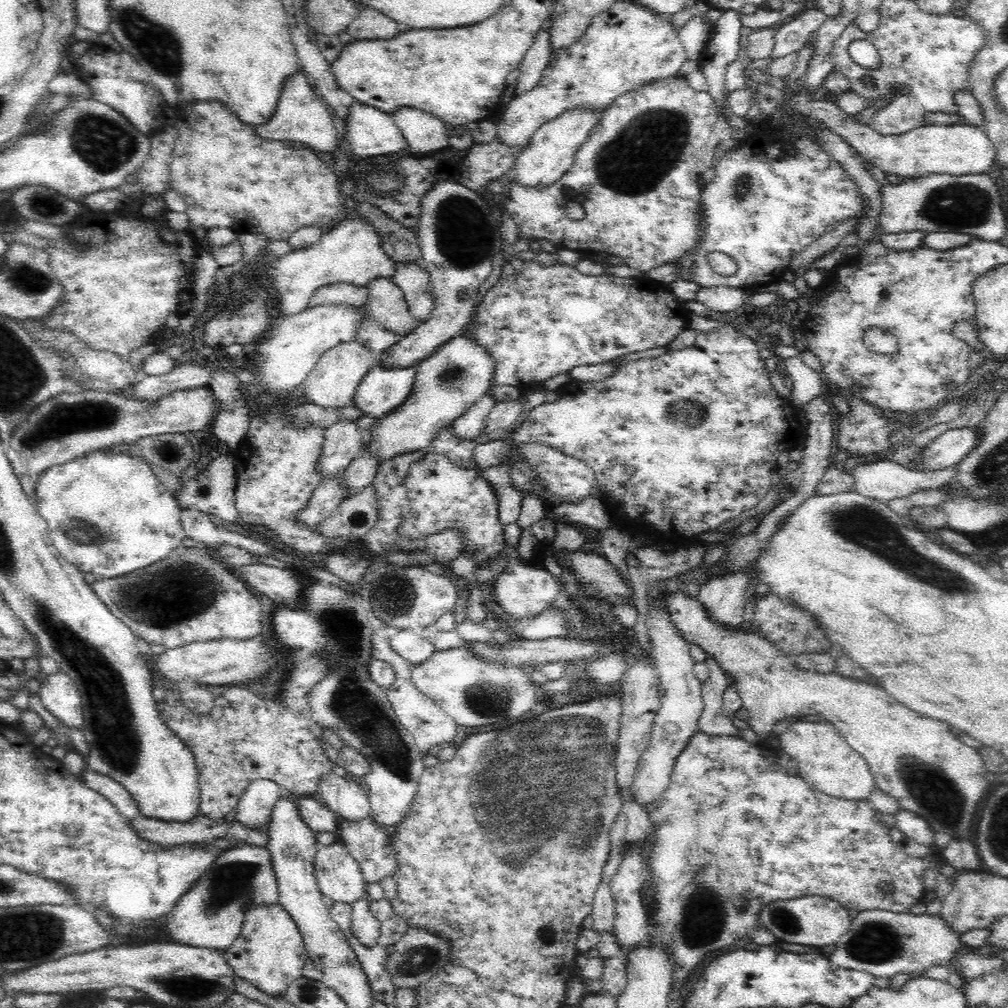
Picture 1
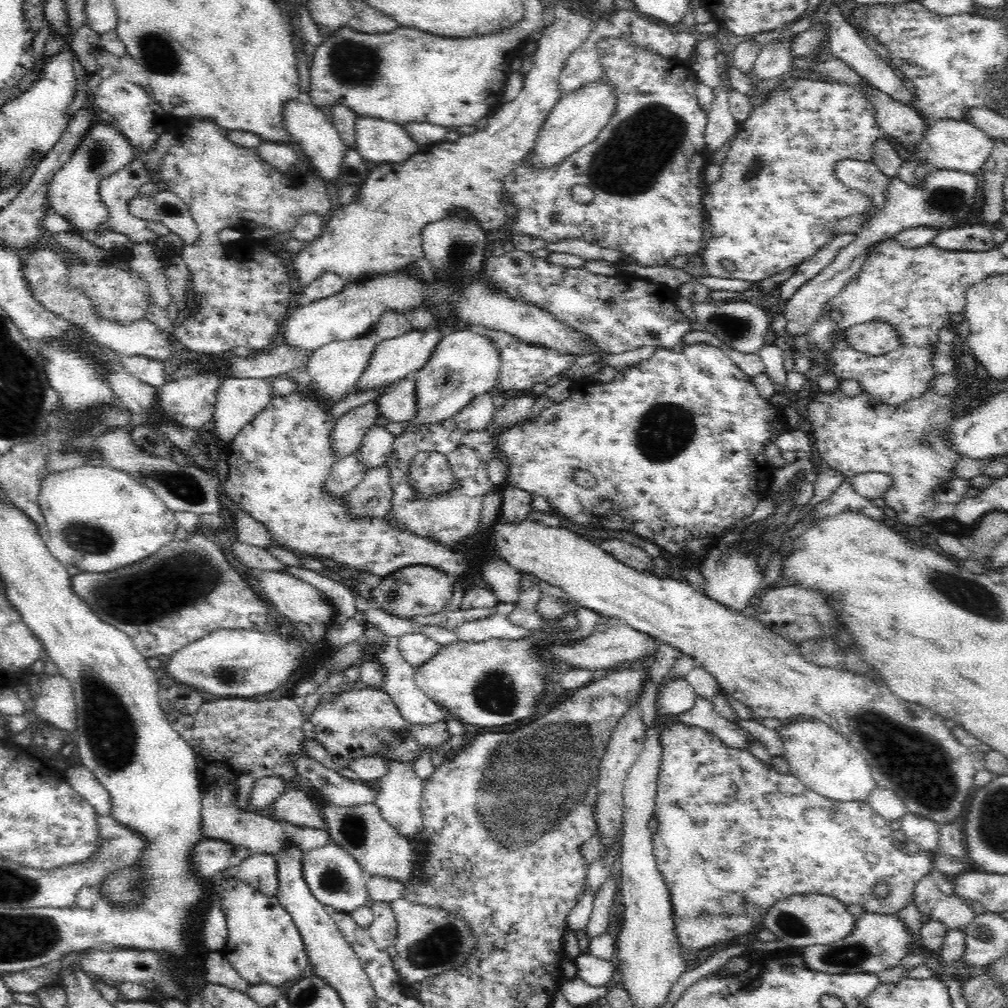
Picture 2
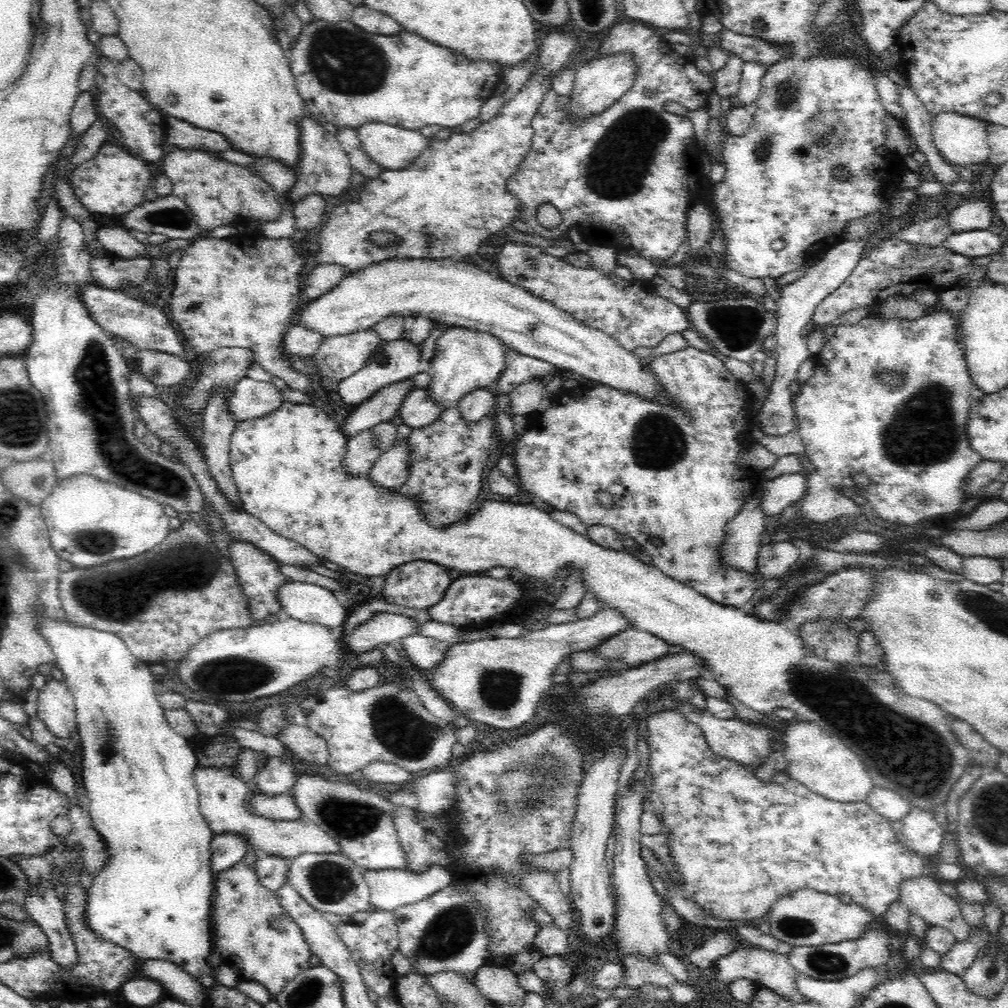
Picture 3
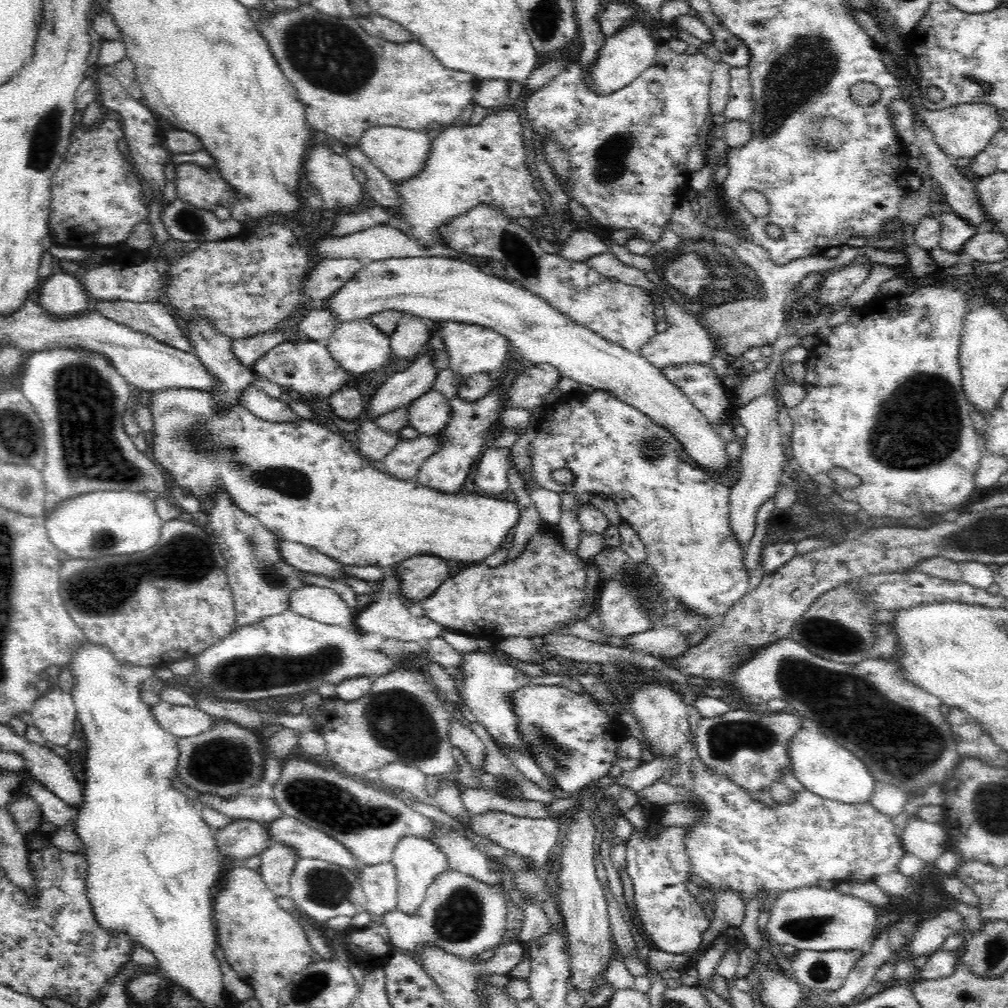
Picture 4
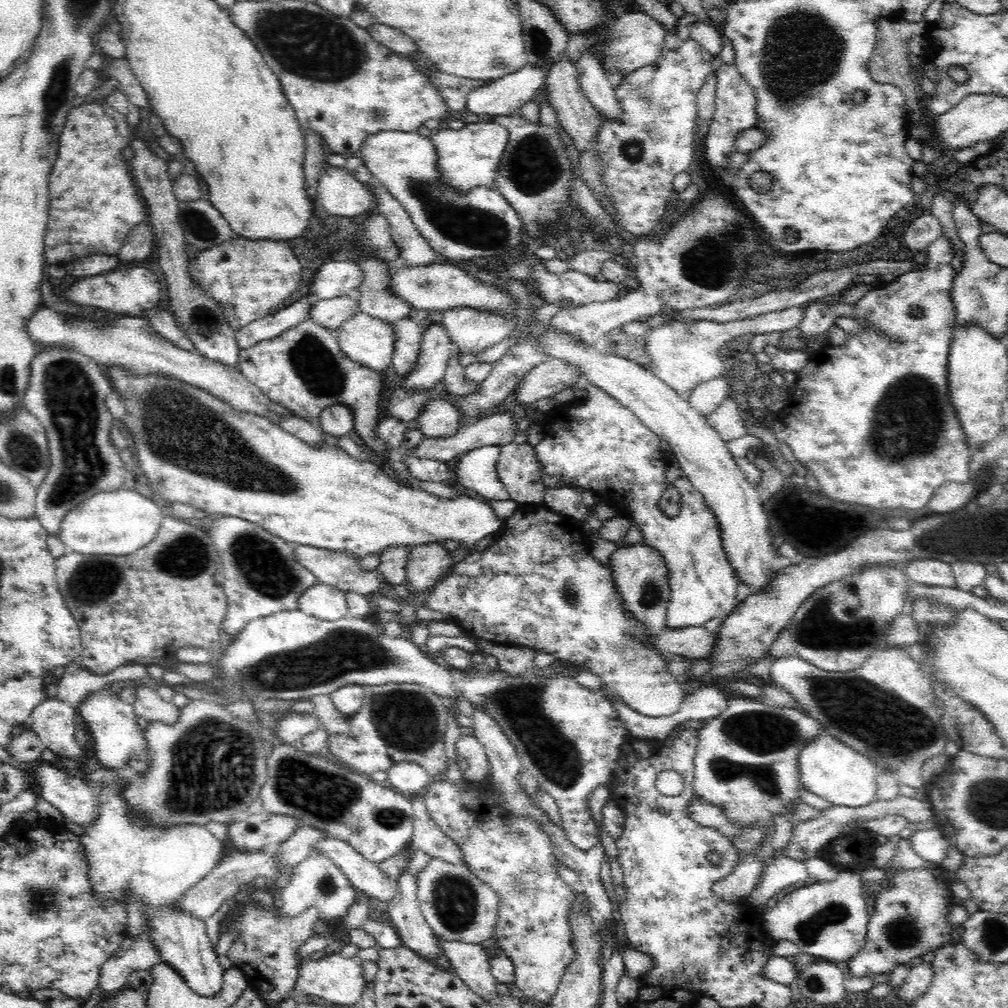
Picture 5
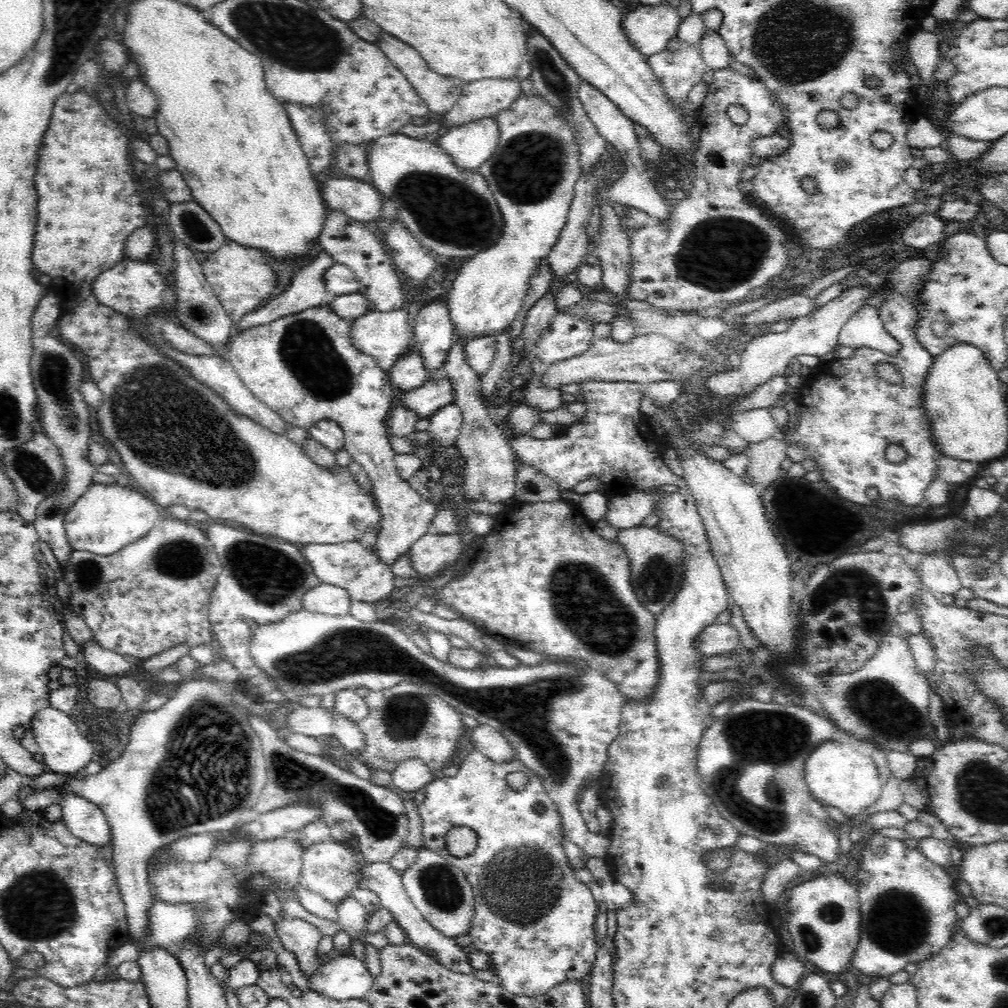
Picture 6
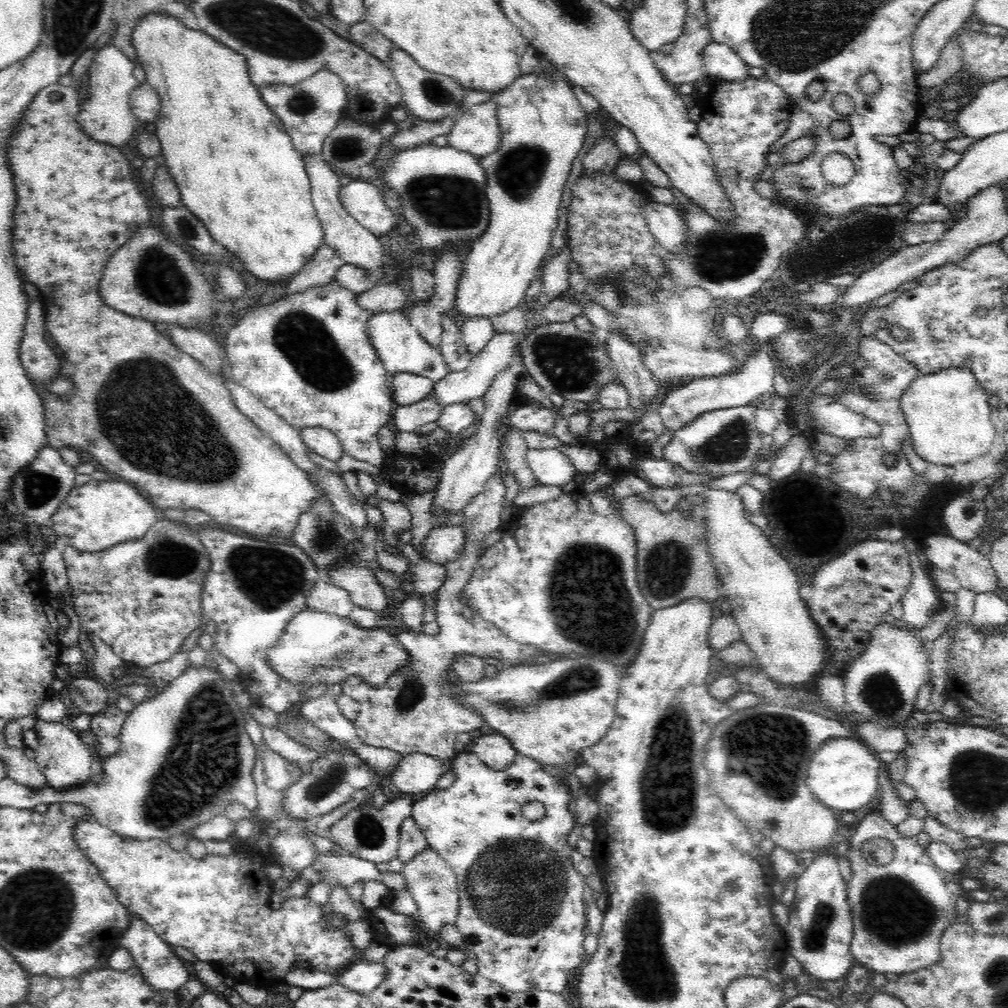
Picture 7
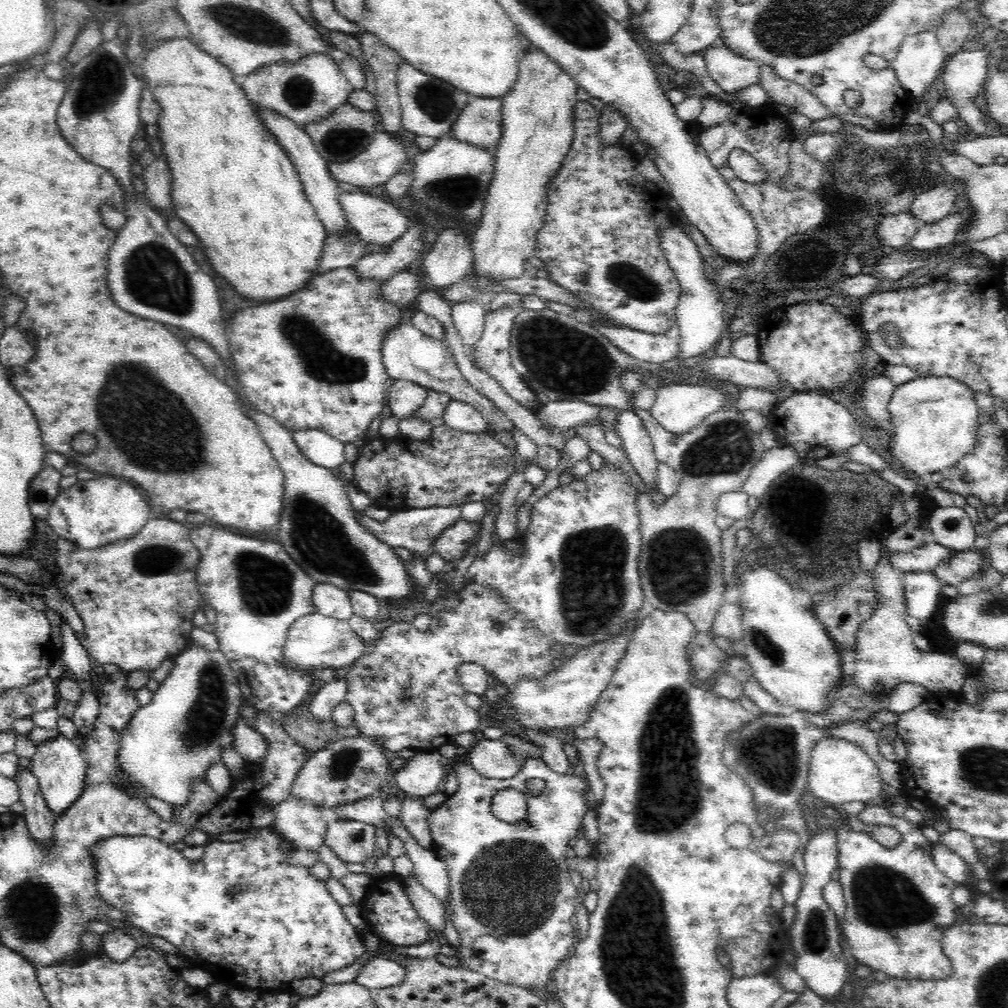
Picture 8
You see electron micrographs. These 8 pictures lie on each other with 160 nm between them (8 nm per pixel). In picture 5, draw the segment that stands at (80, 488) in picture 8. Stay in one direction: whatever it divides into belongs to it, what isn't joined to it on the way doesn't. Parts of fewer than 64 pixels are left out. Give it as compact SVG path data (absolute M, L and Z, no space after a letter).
M114 490L114 492L98 492L90 498L83 500L78 506L70 509L61 522L61 529L58 538L65 544L67 551L78 552L80 554L114 554L114 556L124 556L124 554L134 554L136 550L144 548L156 538L160 530L164 514L168 514L163 509L162 502L144 497L134 490Z

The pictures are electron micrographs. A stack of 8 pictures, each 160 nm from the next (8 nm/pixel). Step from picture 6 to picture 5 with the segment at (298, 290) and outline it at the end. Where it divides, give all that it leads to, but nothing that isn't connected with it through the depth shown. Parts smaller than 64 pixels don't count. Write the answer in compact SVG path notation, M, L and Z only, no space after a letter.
M309 291L304 294L306 298L282 306L274 314L264 316L260 320L254 320L248 326L235 331L239 350L251 348L264 340L272 340L280 336L282 332L298 326L298 323L309 318L312 305L319 299Z

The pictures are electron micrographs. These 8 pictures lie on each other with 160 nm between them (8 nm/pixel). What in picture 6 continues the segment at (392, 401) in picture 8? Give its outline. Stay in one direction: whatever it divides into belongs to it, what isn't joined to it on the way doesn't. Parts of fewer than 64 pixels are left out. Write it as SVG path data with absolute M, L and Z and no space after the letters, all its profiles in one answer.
M419 352L402 354L388 373L396 392L415 390L433 377L426 371Z

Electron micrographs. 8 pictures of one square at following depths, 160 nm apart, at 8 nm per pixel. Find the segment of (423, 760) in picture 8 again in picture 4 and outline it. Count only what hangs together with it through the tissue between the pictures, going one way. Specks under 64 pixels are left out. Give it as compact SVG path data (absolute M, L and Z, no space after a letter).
M393 762L379 768L374 777L382 784L382 788L387 788L396 793L398 789L403 789L406 798L424 801L428 800L426 775L415 766Z

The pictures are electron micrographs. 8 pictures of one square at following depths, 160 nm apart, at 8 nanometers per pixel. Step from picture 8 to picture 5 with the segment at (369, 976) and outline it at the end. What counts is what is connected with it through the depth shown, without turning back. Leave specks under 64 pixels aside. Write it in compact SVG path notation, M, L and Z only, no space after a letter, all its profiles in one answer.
M371 946L370 948L360 949L354 959L344 958L340 953L326 955L320 960L303 962L299 968L299 975L295 982L294 988L290 993L295 996L301 996L303 1001L308 996L322 998L326 1002L332 1002L338 1006L353 1006L364 994L366 980L362 973L362 962L366 960L377 963L380 958L379 947Z

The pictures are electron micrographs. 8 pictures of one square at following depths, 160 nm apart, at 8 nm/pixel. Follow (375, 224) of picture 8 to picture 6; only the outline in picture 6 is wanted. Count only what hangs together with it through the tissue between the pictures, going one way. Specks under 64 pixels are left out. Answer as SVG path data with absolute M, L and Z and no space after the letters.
M324 174L321 193L331 210L343 212L358 222L379 219L384 196L370 181L336 178Z

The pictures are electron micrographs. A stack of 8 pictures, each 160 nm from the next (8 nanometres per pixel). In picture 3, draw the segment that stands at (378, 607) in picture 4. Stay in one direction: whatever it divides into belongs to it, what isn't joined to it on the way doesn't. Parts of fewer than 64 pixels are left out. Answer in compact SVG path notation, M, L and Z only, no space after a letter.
M374 612L372 619L358 625L350 636L344 638L351 655L370 652L382 643L400 642L401 638L416 634L420 623L395 612Z

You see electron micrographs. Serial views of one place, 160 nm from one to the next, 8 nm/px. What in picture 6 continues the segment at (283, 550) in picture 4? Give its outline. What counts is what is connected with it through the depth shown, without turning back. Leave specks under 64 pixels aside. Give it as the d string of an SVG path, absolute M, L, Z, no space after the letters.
M354 540L354 542L340 542L338 544L307 544L300 546L300 549L308 564L313 568L314 574L322 583L342 587L349 592L352 600L385 604L390 592L395 588L392 569L380 560L376 547L374 547L373 551L369 551L360 541Z

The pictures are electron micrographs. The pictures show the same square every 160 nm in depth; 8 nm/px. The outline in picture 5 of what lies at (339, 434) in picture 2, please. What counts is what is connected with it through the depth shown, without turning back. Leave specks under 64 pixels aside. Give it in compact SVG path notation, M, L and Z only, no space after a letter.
M437 323L422 332L422 343L416 368L401 379L401 387L408 391L428 392L445 379L455 345L446 329Z

